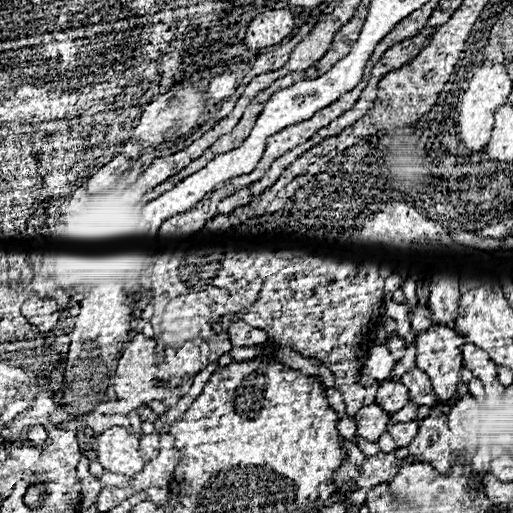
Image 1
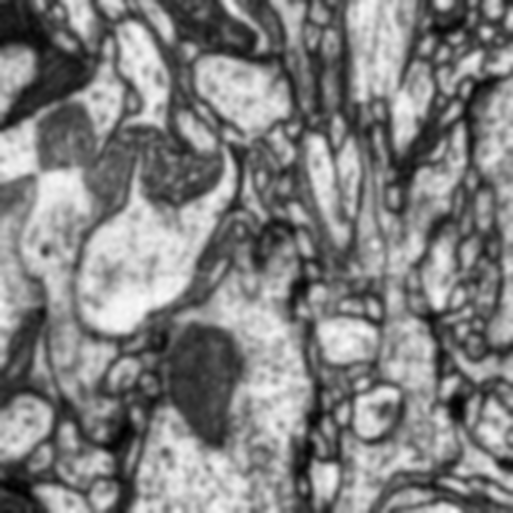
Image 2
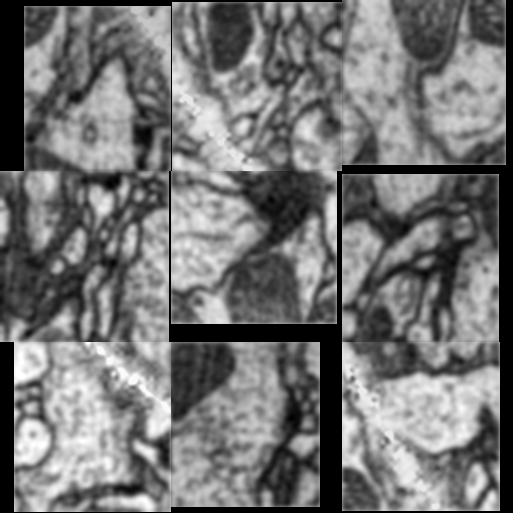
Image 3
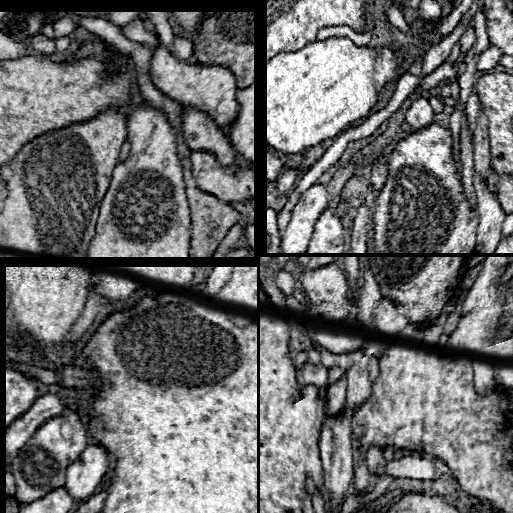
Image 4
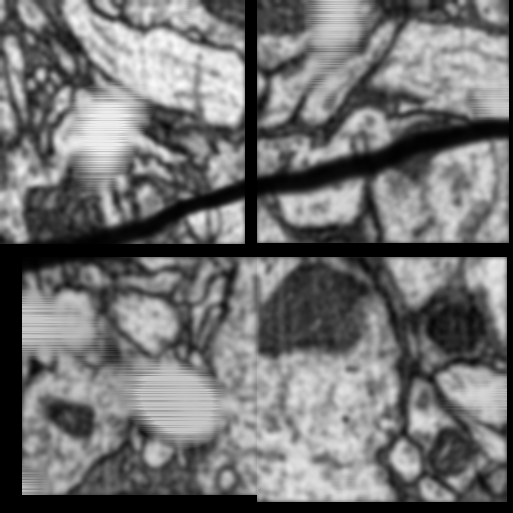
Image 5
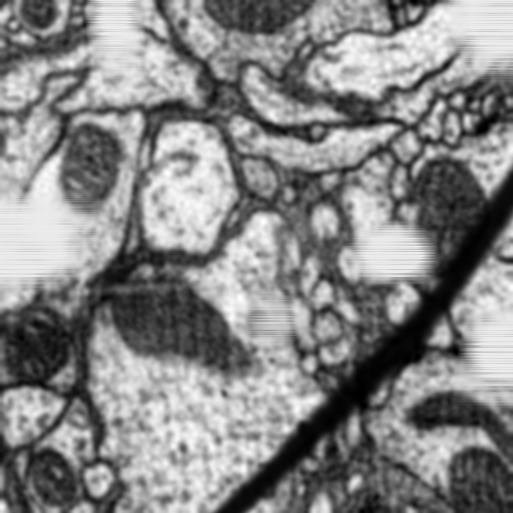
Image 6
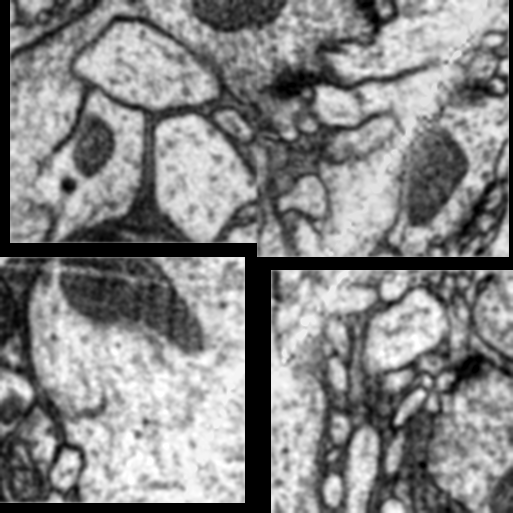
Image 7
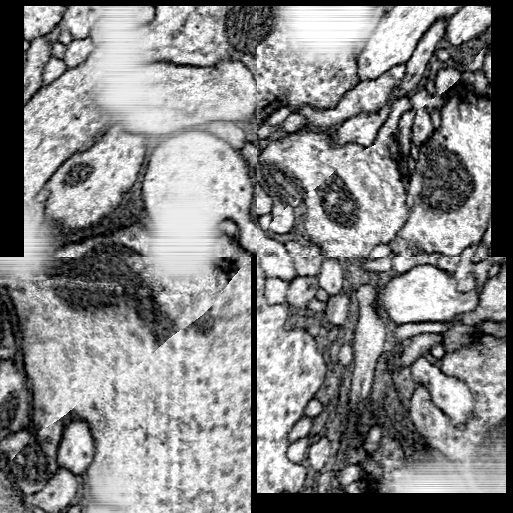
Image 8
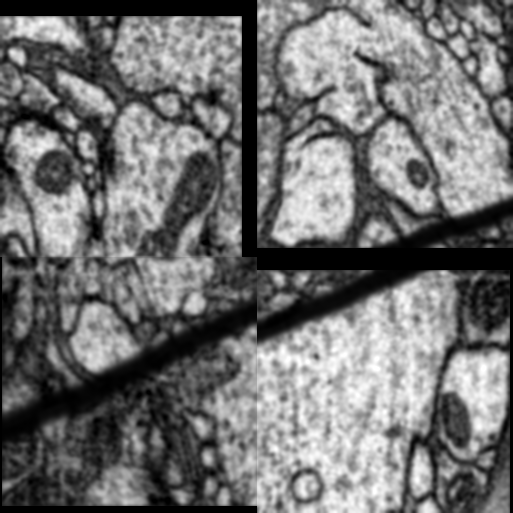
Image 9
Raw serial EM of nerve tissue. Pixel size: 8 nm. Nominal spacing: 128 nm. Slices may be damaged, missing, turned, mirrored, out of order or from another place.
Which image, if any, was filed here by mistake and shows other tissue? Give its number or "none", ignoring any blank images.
1

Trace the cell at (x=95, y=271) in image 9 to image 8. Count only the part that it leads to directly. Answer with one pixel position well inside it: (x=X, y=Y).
(x=448, y=259)

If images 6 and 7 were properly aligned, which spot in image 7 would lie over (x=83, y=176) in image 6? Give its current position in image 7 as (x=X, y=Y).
(x=89, y=155)

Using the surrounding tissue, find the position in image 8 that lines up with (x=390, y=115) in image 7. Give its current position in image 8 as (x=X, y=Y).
(x=357, y=125)

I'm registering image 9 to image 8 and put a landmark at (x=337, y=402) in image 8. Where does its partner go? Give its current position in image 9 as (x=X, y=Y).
(x=178, y=445)

